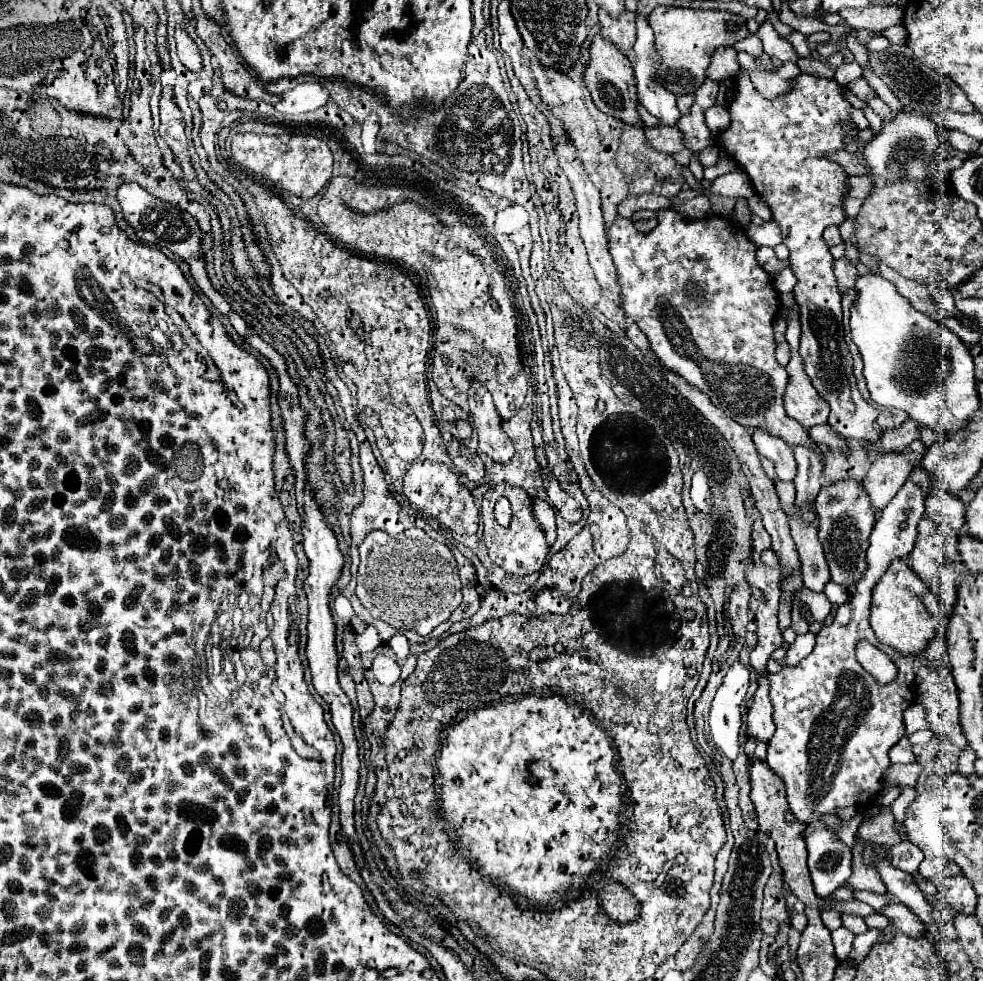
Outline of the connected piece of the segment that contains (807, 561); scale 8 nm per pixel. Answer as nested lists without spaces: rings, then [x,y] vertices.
[[[788,515],[792,539],[802,559],[802,579],[804,587],[810,591],[824,591],[830,581],[828,563],[824,559],[822,545],[818,541],[816,527],[806,527],[806,523],[798,523],[798,515]]]

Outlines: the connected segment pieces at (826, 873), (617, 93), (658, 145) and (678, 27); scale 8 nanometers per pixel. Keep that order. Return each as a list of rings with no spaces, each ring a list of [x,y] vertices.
[[[816,827],[806,835],[808,867],[818,897],[828,897],[844,885],[852,873],[852,849],[828,827]]]
[[[598,33],[592,43],[590,43],[590,61],[586,63],[582,81],[586,85],[586,89],[592,95],[594,105],[604,111],[610,113],[612,117],[626,121],[626,123],[640,123],[638,113],[636,113],[636,87],[634,87],[634,69],[632,63],[626,59],[626,55],[614,47],[614,43],[610,43],[602,33]]]
[[[646,127],[644,129],[646,133],[646,139],[648,143],[656,149],[656,151],[662,151],[662,153],[678,153],[678,151],[684,151],[684,139],[682,139],[682,133],[676,129],[676,127]]]
[[[658,5],[650,17],[648,25],[654,31],[654,47],[660,55],[662,71],[656,71],[656,81],[674,95],[694,93],[706,81],[706,67],[712,61],[712,53],[722,45],[734,45],[746,39],[748,27],[742,17],[726,11],[702,11],[702,9],[682,9]]]

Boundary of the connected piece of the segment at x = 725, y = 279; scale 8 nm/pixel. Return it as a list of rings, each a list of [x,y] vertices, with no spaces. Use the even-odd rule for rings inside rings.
[[[674,209],[656,213],[658,225],[650,233],[638,233],[632,219],[616,217],[608,227],[608,251],[618,271],[620,309],[632,319],[650,339],[654,353],[662,365],[680,375],[686,383],[698,387],[718,409],[730,415],[746,429],[762,429],[780,437],[788,445],[804,445],[814,449],[806,429],[790,419],[784,411],[784,391],[788,383],[786,369],[778,365],[774,351],[772,321],[778,313],[780,295],[772,285],[772,277],[756,261],[756,245],[748,241],[744,229],[720,215],[704,219],[688,219]],[[688,285],[698,285],[696,297],[688,295]]]

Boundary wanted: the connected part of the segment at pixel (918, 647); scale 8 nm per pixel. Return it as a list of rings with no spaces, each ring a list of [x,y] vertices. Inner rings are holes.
[[[894,559],[886,573],[872,589],[870,625],[880,643],[894,647],[902,655],[918,657],[930,645],[940,631],[940,619],[944,617],[940,599],[914,575],[914,571],[900,559]]]

